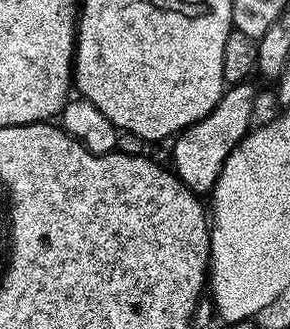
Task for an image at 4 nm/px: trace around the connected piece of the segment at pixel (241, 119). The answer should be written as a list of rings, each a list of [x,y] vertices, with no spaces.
[[[253,82],[235,83],[227,86],[222,92],[222,99],[200,121],[178,132],[174,143],[174,164],[172,170],[190,191],[199,197],[211,194],[220,177],[220,169],[224,161],[228,161],[228,153],[236,149],[236,145],[252,129],[254,119],[254,87]]]

